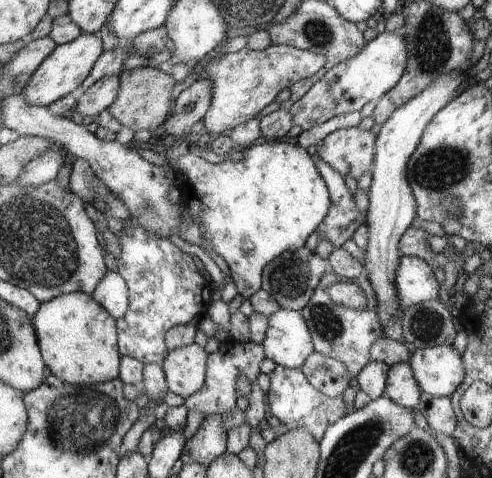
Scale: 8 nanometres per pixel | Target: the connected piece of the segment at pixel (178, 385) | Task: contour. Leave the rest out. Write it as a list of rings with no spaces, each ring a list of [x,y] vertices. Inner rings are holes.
[[[195,343],[171,350],[161,365],[168,391],[186,399],[203,389],[206,358],[208,354]]]

